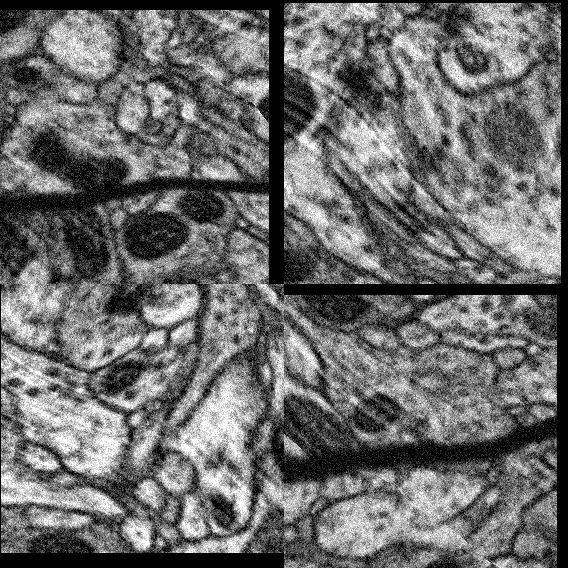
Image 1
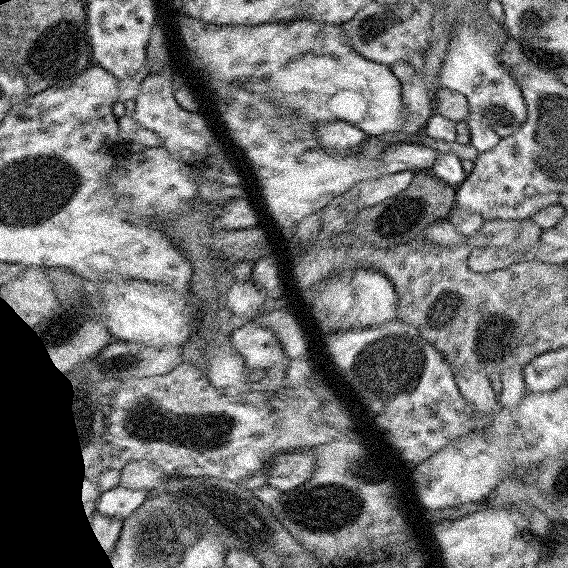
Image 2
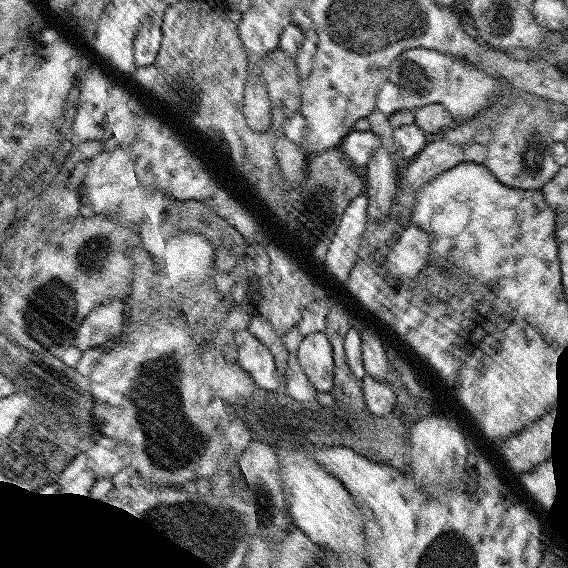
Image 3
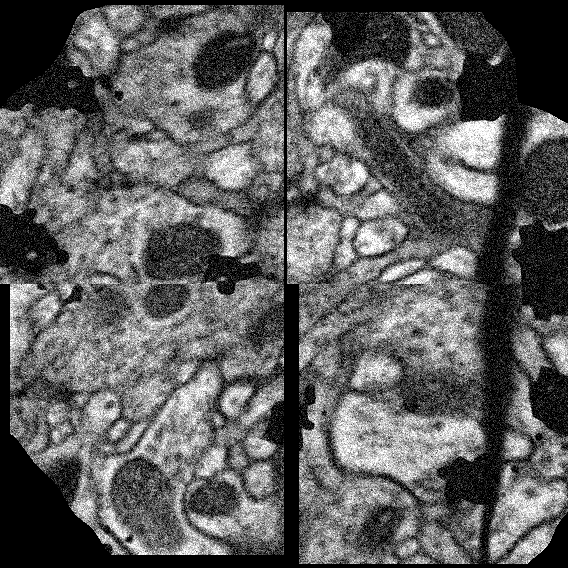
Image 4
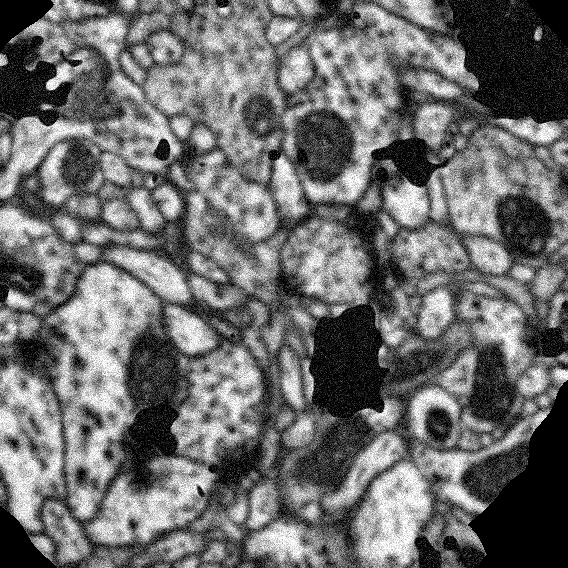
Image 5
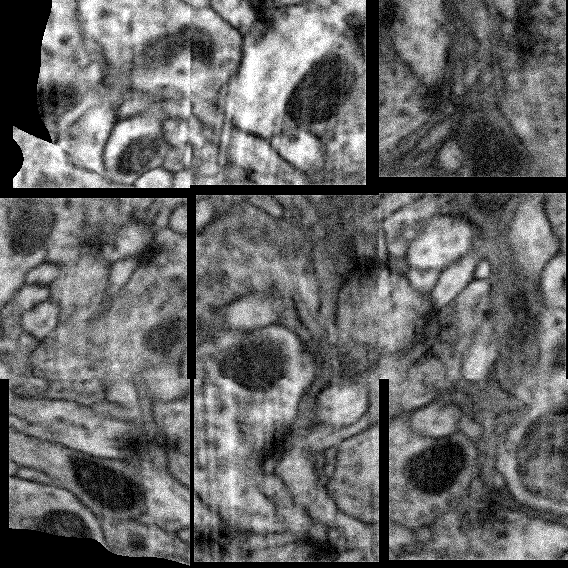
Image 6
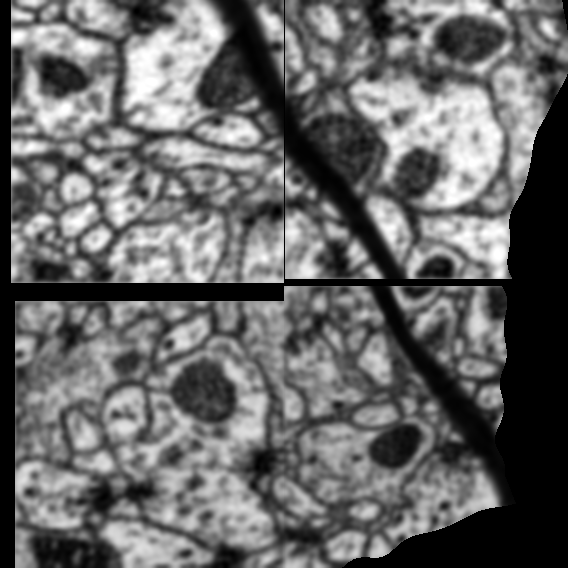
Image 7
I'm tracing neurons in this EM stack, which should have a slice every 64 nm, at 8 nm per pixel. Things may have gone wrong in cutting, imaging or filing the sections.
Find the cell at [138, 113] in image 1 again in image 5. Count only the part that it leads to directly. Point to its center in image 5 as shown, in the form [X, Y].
[436, 311]

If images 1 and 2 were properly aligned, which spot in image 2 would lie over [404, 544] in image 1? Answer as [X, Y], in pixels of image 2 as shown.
[517, 472]

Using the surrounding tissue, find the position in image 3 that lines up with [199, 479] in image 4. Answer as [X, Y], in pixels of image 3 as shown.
[390, 80]

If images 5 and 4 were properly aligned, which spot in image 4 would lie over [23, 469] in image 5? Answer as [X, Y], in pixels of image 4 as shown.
[518, 507]

